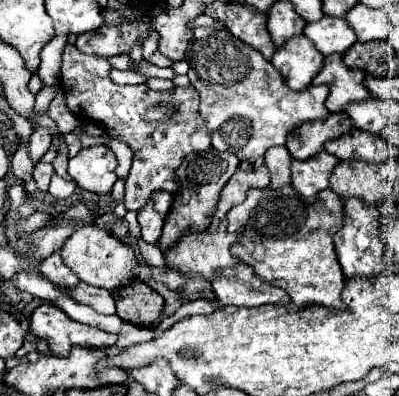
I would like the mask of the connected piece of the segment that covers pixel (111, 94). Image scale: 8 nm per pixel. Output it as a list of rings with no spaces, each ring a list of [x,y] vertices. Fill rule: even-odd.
[[[67,45],[63,51],[61,61],[61,87],[67,97],[67,107],[77,115],[91,117],[101,121],[109,135],[125,141],[133,151],[133,167],[127,177],[125,187],[125,207],[139,211],[149,195],[157,189],[175,193],[179,189],[179,181],[175,177],[175,169],[185,161],[189,153],[201,153],[211,147],[211,133],[205,127],[205,119],[199,115],[199,93],[193,85],[189,87],[175,87],[173,91],[149,91],[147,85],[117,85],[109,77],[111,63],[99,55],[85,55],[75,45]]]

